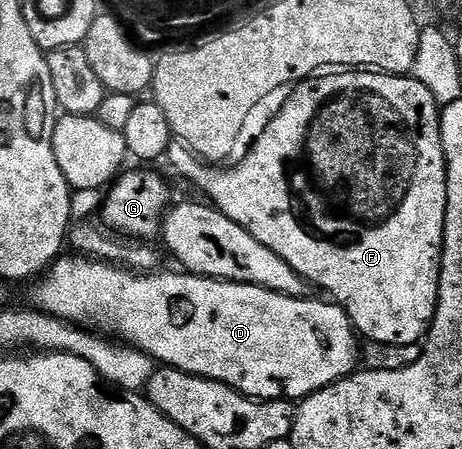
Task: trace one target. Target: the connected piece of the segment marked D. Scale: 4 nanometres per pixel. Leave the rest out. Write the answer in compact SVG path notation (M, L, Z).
M62 256L40 275L32 283L33 302L36 309L44 314L50 314L56 318L62 318L64 322L74 326L88 328L93 332L100 332L105 336L112 336L122 343L137 347L153 357L153 361L165 368L181 370L184 374L194 374L197 378L210 378L216 382L222 382L245 394L248 398L256 398L262 402L280 402L282 400L300 400L309 394L314 394L317 390L329 386L332 382L338 382L340 378L345 378L354 373L359 366L359 335L353 329L353 321L345 315L342 306L334 304L332 301L316 302L313 296L303 298L292 298L283 296L274 290L268 290L262 286L248 286L242 282L222 282L219 278L202 278L199 274L180 272L181 274L161 274L162 272L134 272L120 264L102 262L95 258L84 256Z

